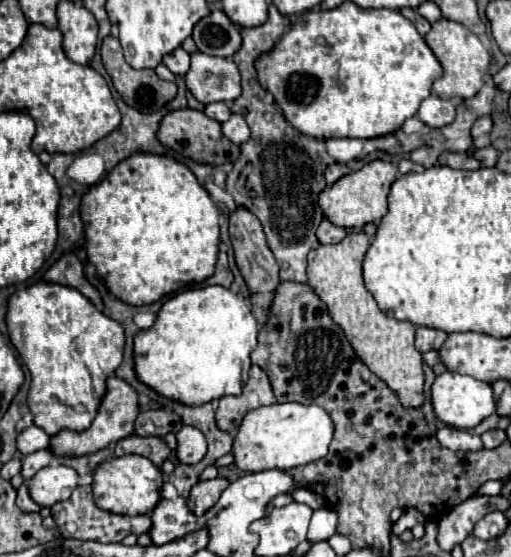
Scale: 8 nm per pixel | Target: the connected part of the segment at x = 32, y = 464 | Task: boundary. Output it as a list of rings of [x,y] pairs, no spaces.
[[[47,449],[35,451],[35,453],[31,453],[31,455],[25,455],[25,457],[23,457],[23,467],[21,467],[23,479],[29,481],[39,469],[47,467],[47,465],[51,463],[51,459],[53,459],[53,455],[51,455],[51,451],[47,451]]]

